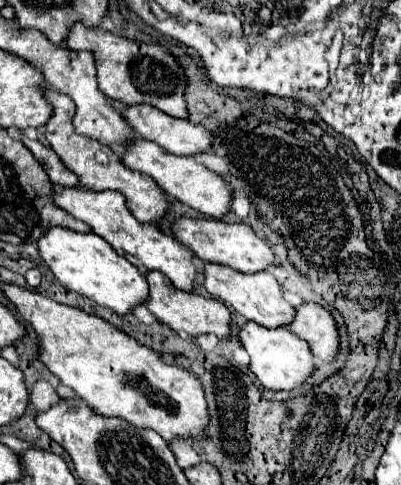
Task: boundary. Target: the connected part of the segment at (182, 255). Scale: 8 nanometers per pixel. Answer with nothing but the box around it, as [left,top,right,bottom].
[52,186,196,290]

